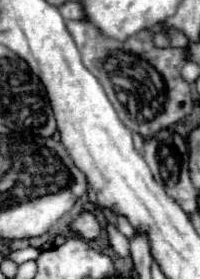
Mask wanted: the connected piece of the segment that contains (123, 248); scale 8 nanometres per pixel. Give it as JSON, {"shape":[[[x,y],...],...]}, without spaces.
{"shape":[[[107,224],[107,232],[109,232],[111,248],[113,248],[119,256],[129,256],[129,240],[127,240],[113,224]]]}

